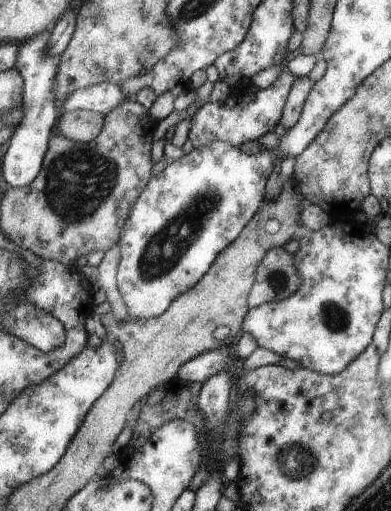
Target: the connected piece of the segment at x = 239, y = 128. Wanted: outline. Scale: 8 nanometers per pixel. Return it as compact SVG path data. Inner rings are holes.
M288 70L280 73L277 80L266 89L259 89L252 94L232 92L223 101L208 103L191 116L188 140L194 147L204 146L214 141L226 141L240 147L242 143L252 143L258 138L272 132L283 116L283 109L288 102L289 92L296 82L296 77Z

